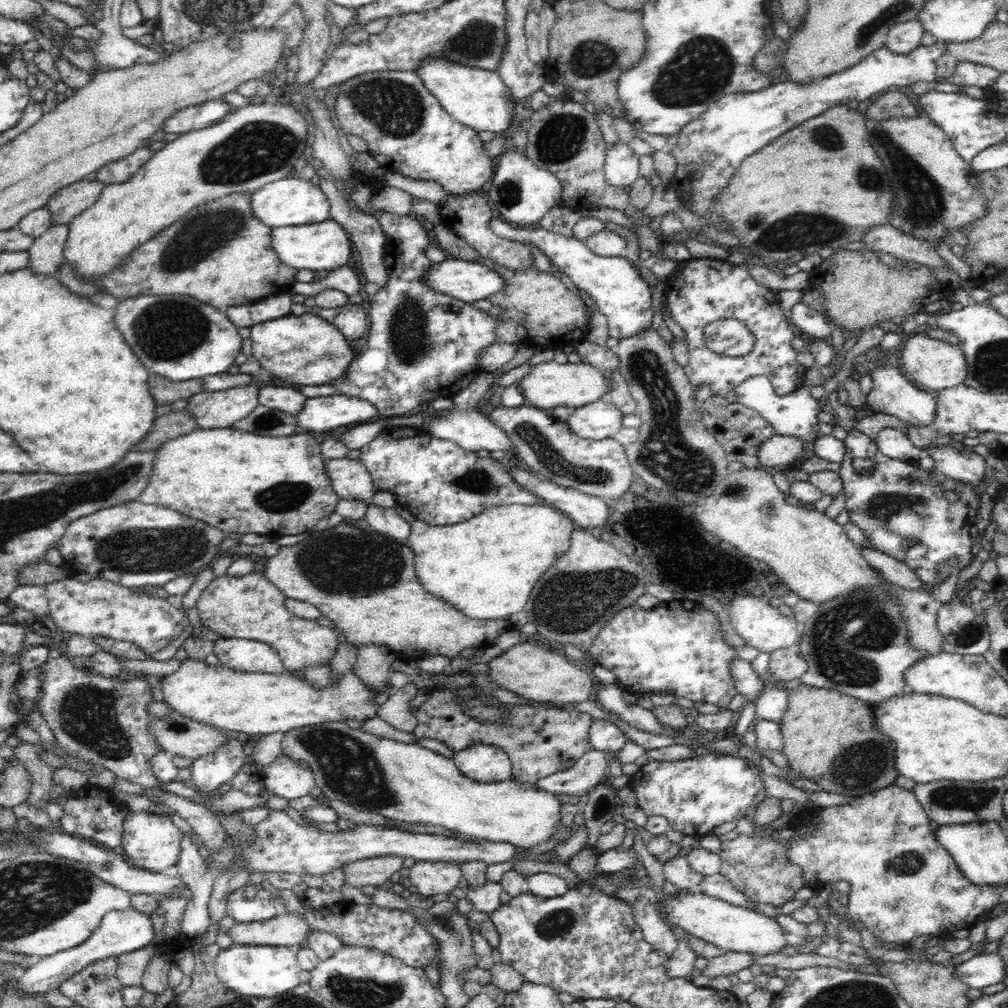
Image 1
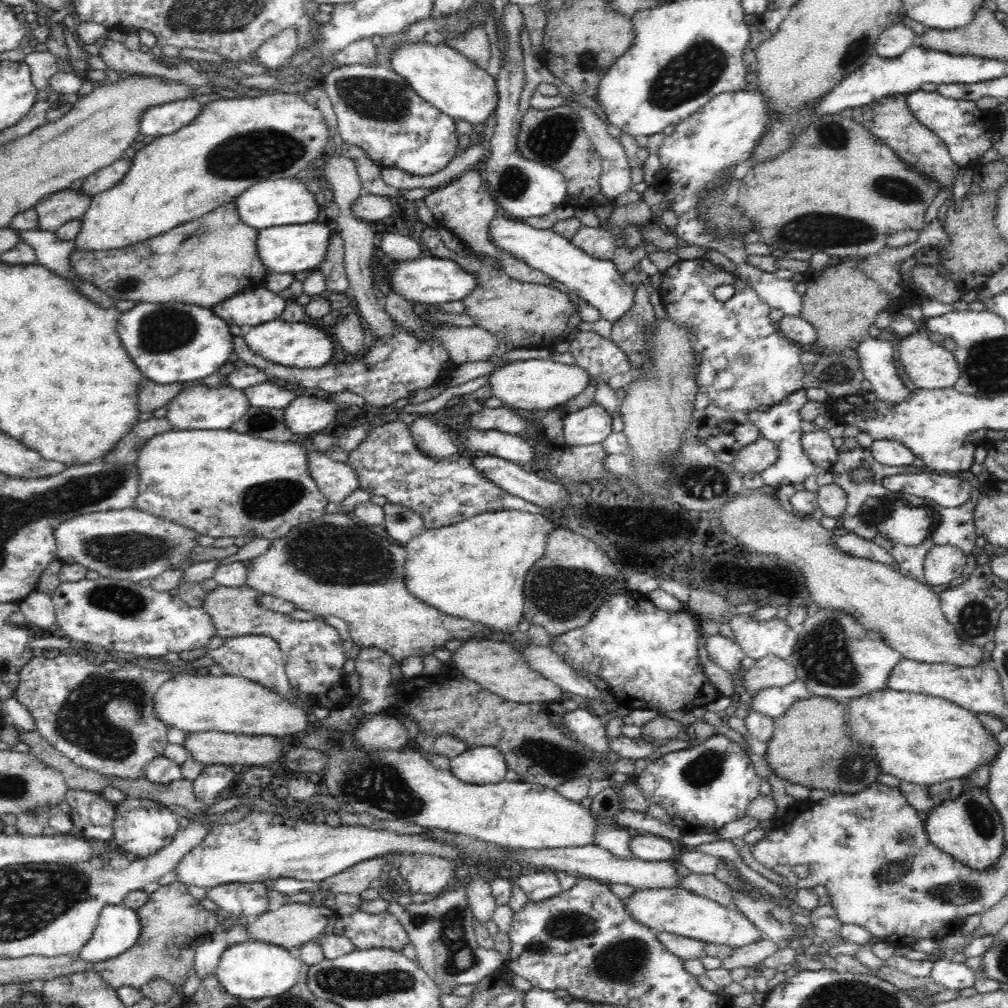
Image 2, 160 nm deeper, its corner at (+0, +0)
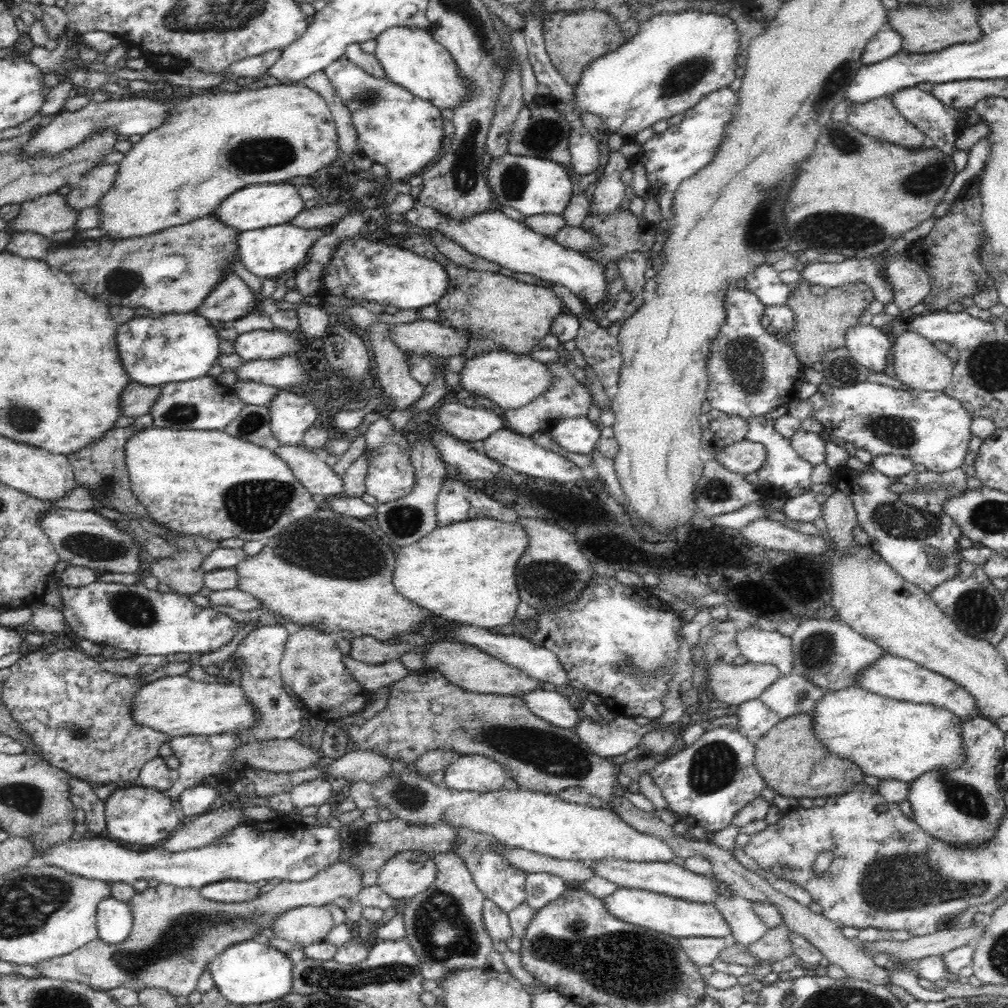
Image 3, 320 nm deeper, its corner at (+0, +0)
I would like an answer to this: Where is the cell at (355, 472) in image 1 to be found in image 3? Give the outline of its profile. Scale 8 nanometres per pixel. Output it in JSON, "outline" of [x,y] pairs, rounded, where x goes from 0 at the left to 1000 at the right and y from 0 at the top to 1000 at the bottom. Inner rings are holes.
{"outline":[[[277,442],[274,453],[286,459],[294,475],[308,490],[319,490],[326,494],[337,491],[341,486],[341,474],[334,472],[325,462],[321,451],[302,442]]]}

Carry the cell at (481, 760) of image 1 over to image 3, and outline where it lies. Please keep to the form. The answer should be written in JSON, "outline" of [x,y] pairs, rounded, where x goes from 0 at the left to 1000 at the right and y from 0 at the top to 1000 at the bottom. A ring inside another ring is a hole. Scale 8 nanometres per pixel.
{"outline":[[[480,748],[455,749],[440,764],[440,776],[446,784],[496,784],[503,768],[495,756]]]}

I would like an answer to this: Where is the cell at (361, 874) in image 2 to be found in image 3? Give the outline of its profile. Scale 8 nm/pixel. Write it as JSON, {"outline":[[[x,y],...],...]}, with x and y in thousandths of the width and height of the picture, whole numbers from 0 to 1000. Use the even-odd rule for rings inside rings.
{"outline":[[[335,855],[313,869],[302,875],[278,874],[270,883],[258,886],[252,893],[243,896],[219,896],[200,890],[193,881],[177,881],[168,877],[158,876],[155,880],[147,880],[141,885],[133,886],[126,896],[132,910],[129,929],[119,937],[103,937],[95,932],[70,946],[54,950],[38,957],[40,968],[46,968],[60,973],[77,974],[94,982],[107,983],[118,979],[129,980],[139,985],[145,980],[159,980],[167,983],[173,989],[188,989],[195,982],[198,966],[207,959],[212,951],[236,935],[250,934],[258,923],[269,922],[280,905],[299,899],[313,899],[329,897],[337,890],[353,891],[361,881],[359,879],[360,863],[349,859],[347,855]]]}

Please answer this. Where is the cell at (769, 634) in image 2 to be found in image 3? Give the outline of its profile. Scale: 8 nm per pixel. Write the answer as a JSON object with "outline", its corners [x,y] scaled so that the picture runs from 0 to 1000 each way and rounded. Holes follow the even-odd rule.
{"outline":[[[738,620],[730,627],[734,649],[741,657],[771,661],[776,670],[787,664],[787,645],[784,631],[772,626],[758,626],[748,620]]]}

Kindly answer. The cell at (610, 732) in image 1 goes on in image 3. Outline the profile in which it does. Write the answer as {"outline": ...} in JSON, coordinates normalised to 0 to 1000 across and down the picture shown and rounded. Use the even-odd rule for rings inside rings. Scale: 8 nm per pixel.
{"outline":[[[527,685],[517,688],[528,708],[555,722],[569,724],[573,718],[573,707],[563,696],[563,687],[558,685]]]}

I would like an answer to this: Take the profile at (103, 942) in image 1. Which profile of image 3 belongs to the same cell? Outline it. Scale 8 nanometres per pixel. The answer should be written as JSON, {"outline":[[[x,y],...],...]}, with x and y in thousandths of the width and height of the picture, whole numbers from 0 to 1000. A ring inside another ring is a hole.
{"outline":[[[111,890],[98,895],[95,911],[97,933],[103,937],[119,937],[129,929],[131,918],[132,910],[126,895]]]}

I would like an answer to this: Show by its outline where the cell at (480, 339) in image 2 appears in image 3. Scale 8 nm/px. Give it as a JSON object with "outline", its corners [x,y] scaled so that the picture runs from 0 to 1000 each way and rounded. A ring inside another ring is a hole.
{"outline":[[[415,316],[411,319],[393,321],[389,324],[386,334],[402,352],[404,349],[404,351],[413,351],[418,354],[421,351],[431,351],[435,354],[442,355],[458,352],[464,345],[464,342],[467,341],[466,331],[462,331],[461,327],[452,327],[451,324],[444,323],[442,320],[425,316]]]}

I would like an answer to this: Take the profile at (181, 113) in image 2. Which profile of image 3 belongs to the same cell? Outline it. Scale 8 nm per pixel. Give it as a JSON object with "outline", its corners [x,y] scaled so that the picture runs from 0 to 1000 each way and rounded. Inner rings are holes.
{"outline":[[[132,95],[123,99],[89,100],[87,105],[83,105],[76,111],[63,109],[56,113],[47,125],[38,126],[27,143],[24,143],[19,149],[23,149],[23,153],[42,153],[42,151],[43,153],[60,153],[62,149],[77,145],[93,130],[103,129],[105,125],[110,125],[110,129],[114,129],[119,134],[139,133],[143,135],[163,123],[165,116],[169,114],[169,106],[167,102],[161,103],[159,100]]]}

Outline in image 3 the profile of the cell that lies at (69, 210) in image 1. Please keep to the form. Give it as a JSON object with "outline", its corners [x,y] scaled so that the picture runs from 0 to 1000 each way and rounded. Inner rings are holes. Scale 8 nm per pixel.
{"outline":[[[45,192],[19,203],[18,214],[7,220],[9,230],[35,230],[52,241],[63,241],[76,234],[73,222],[78,211],[67,204],[63,193]]]}

